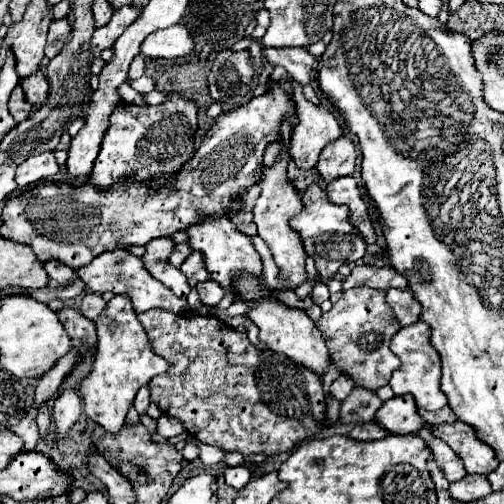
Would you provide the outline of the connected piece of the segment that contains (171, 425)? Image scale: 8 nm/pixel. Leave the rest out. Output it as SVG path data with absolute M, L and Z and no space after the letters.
M162 414L157 420L157 431L166 439L182 433L189 434L179 420L167 414Z

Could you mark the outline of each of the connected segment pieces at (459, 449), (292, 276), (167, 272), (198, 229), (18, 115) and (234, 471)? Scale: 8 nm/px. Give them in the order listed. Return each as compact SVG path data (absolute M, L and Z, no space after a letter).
M439 424L431 428L431 432L437 438L445 440L449 448L463 460L467 474L489 474L497 468L499 460L495 458L495 452L477 438L475 430L469 424Z
M283 124L281 126L283 152L281 152L281 158L277 160L277 164L273 168L263 170L263 179L259 181L261 196L259 196L259 200L255 202L255 208L253 208L253 212L255 212L253 222L257 224L257 234L265 240L265 244L273 252L273 258L275 258L279 270L281 270L281 278L287 280L287 284L291 288L297 288L307 278L307 274L305 274L305 258L307 258L307 254L303 250L299 234L289 226L289 220L303 210L303 202L299 198L299 192L286 179L287 162L289 162L289 154L287 154L287 142L289 142L289 138L291 138L291 130L289 130L287 124Z
M155 238L145 246L145 254L141 258L151 276L155 276L159 282L169 286L171 290L175 290L175 294L179 298L187 298L187 294L189 294L187 278L181 274L179 268L175 268L167 262L173 248L175 248L175 244L169 238Z
M209 218L207 222L199 222L199 226L189 226L187 228L187 244L203 254L203 262L207 266L209 276L219 282L227 292L233 292L233 280L239 272L247 272L247 274L255 274L261 276L261 258L255 252L251 238L247 238L245 234L241 234L239 230L235 230L233 222L227 218Z
M21 86L15 88L13 94L11 94L11 98L9 98L9 112L11 112L11 116L15 118L15 122L27 120L29 114L31 114L31 110L33 110L33 106L27 106L23 88L21 88Z
M233 466L225 468L225 482L235 490L241 490L251 480L251 470L247 466Z

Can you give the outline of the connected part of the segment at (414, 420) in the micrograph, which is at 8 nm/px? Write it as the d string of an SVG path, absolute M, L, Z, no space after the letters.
M407 394L393 396L383 402L375 414L375 420L391 434L417 434L425 426L425 420L417 414L415 400Z

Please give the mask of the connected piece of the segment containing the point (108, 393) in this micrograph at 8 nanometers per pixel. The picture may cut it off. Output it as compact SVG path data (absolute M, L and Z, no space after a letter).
M113 296L107 302L107 308L97 318L97 356L91 372L81 382L83 410L85 414L107 432L119 432L125 424L127 410L131 408L137 390L147 384L153 376L163 374L169 368L165 358L159 358L143 332L143 326L137 322L137 314L127 296Z

